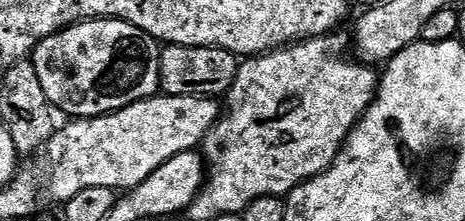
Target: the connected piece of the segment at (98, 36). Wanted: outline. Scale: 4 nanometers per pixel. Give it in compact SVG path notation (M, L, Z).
M81 20L78 24L71 24L68 28L63 28L61 32L56 32L50 38L43 40L34 49L30 57L32 71L36 73L38 82L46 94L49 104L57 113L65 112L68 118L87 118L90 116L105 116L108 112L117 112L131 104L137 104L140 100L146 100L149 96L155 96L160 92L160 61L157 49L154 47L151 36L147 36L142 30L138 30L130 22L125 20Z

